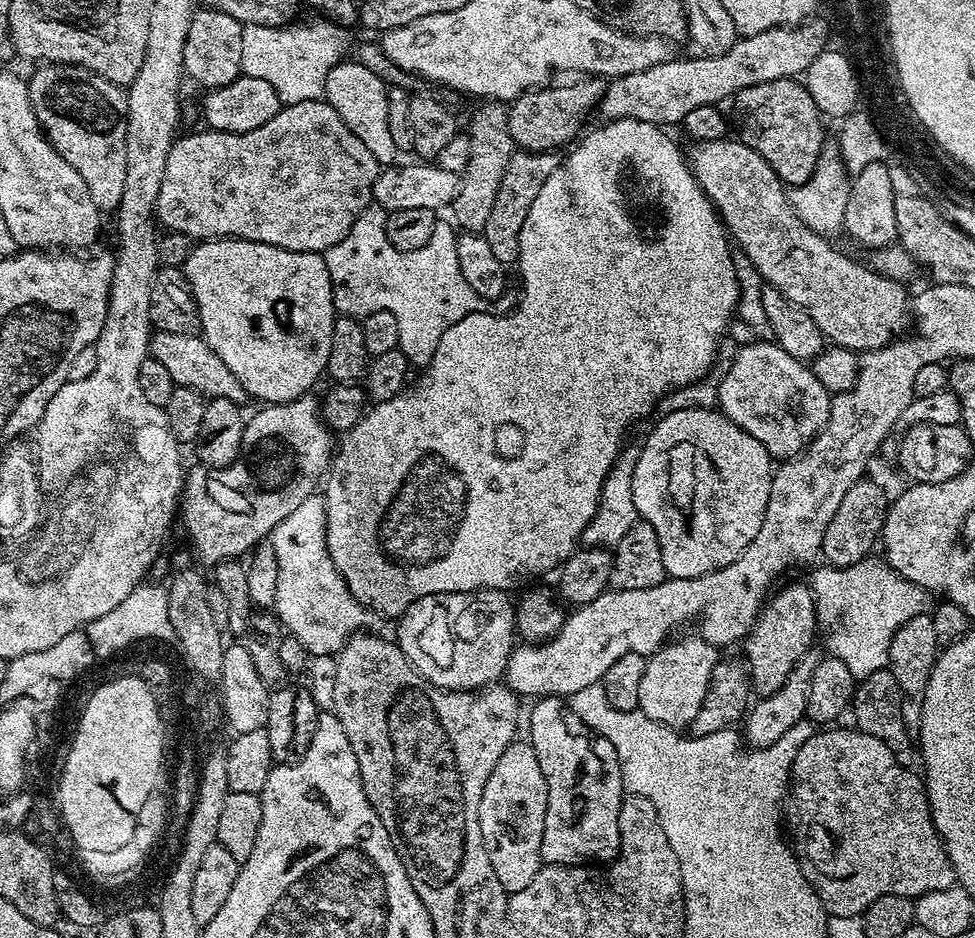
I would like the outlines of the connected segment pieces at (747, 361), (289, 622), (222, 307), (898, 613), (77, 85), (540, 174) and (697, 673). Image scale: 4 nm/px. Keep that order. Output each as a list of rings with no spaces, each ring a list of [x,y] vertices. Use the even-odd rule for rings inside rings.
[[[753,342],[735,351],[732,365],[718,380],[719,411],[746,434],[758,438],[777,461],[799,457],[828,420],[830,393],[805,361],[795,360],[775,342]]]
[[[313,494],[302,506],[282,518],[270,543],[278,558],[278,582],[274,615],[287,635],[296,639],[309,657],[335,657],[349,636],[368,624],[369,609],[355,600],[328,554],[326,506],[323,495]]]
[[[217,238],[193,243],[182,271],[184,279],[188,282],[188,287],[192,290],[192,297],[196,299],[196,309],[200,315],[200,332],[204,340],[214,350],[214,354],[218,354],[218,358],[222,358],[222,362],[226,362],[230,374],[234,374],[234,378],[238,378],[238,382],[251,399],[253,396],[254,399],[260,400],[256,402],[263,402],[264,404],[289,404],[290,401],[297,400],[299,396],[309,395],[313,391],[312,387],[315,386],[316,379],[319,376],[323,377],[328,367],[330,334],[332,333],[332,321],[334,319],[332,283],[321,253],[295,252],[253,240]]]
[[[862,559],[848,568],[823,566],[824,568],[818,569],[812,580],[810,579],[810,587],[816,601],[816,623],[823,631],[824,628],[828,631],[827,651],[846,662],[846,670],[850,670],[854,678],[869,676],[879,668],[885,667],[890,642],[897,630],[906,622],[910,622],[910,618],[931,613],[934,607],[934,596],[928,589],[902,578],[892,571],[887,563],[872,559]]]
[[[41,63],[33,76],[27,77],[30,106],[34,106],[34,114],[38,118],[45,136],[62,158],[82,174],[82,182],[86,182],[86,190],[90,190],[90,198],[94,198],[101,213],[115,213],[122,202],[122,186],[126,183],[126,118],[128,117],[128,97],[121,85],[102,78],[89,68],[79,68],[73,64]]]
[[[513,151],[510,162],[506,166],[506,174],[502,174],[502,182],[498,186],[498,195],[494,197],[494,207],[490,210],[490,218],[486,218],[486,226],[482,235],[490,242],[490,250],[498,262],[512,266],[520,259],[520,235],[522,222],[526,222],[526,214],[530,214],[530,205],[538,198],[538,190],[542,190],[542,182],[550,178],[550,174],[559,166],[562,156],[559,151],[525,152]]]
[[[698,634],[675,640],[665,643],[647,657],[646,674],[642,674],[642,682],[638,686],[638,710],[654,722],[673,730],[684,730],[689,727],[706,697],[711,672],[718,659],[718,648]]]

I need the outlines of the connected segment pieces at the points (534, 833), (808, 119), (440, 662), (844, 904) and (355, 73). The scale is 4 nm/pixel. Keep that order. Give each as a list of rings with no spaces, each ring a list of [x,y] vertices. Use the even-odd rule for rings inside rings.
[[[514,742],[498,758],[498,766],[490,770],[490,778],[486,778],[486,790],[482,790],[480,799],[480,829],[482,842],[486,846],[486,854],[490,858],[490,866],[494,866],[494,874],[498,874],[498,882],[502,882],[505,892],[511,894],[530,886],[534,874],[542,867],[540,847],[548,809],[548,791],[546,778],[542,774],[542,766],[538,766],[538,754],[534,754],[531,743]]]
[[[799,79],[767,80],[761,84],[750,84],[736,91],[735,96],[731,97],[731,104],[730,120],[734,125],[735,135],[746,146],[750,146],[750,150],[766,158],[768,165],[776,171],[777,176],[785,185],[804,184],[811,178],[814,174],[814,166],[826,147],[823,124],[825,121],[822,119],[814,98]]]
[[[491,588],[478,592],[430,594],[426,598],[418,598],[418,602],[410,605],[403,616],[399,617],[400,629],[397,630],[395,639],[417,674],[423,680],[429,680],[436,688],[449,692],[486,688],[503,677],[517,639],[514,600],[508,596],[511,595],[507,591]]]
[[[837,726],[817,731],[792,759],[790,804],[792,800],[796,825],[791,843],[802,874],[812,884],[829,917],[862,915],[883,896],[915,898],[956,884],[956,871],[928,808],[928,790],[912,770],[898,763],[878,738],[870,738],[870,734],[856,728]]]
[[[348,59],[336,64],[326,74],[324,82],[326,102],[340,115],[342,122],[355,134],[358,142],[362,142],[362,146],[366,146],[366,150],[374,154],[374,158],[381,166],[395,165],[396,140],[392,137],[391,126],[388,125],[389,89],[378,74],[374,74],[355,59]]]

